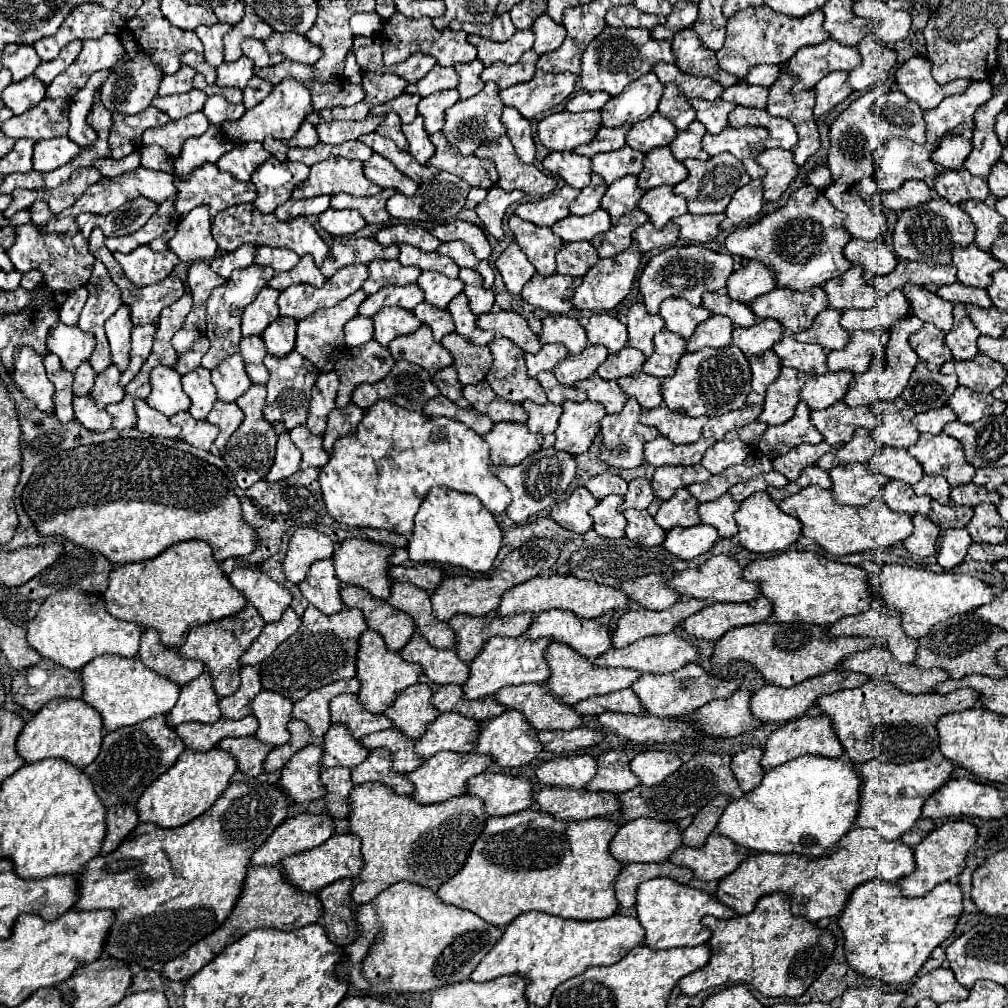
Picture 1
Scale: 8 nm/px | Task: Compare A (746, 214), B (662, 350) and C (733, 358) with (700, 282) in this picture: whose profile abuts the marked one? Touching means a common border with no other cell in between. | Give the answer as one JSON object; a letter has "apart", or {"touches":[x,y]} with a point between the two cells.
{"A":"apart","B":"apart","C":"apart"}

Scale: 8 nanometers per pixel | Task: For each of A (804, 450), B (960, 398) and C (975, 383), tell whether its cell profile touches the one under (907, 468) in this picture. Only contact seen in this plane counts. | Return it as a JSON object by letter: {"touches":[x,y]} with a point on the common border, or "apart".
{"A":"apart","B":"apart","C":"apart"}

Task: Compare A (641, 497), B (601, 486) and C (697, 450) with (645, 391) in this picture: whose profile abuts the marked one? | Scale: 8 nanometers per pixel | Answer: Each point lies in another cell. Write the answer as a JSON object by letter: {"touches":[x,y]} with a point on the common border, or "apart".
{"A":"apart","B":"apart","C":"apart"}

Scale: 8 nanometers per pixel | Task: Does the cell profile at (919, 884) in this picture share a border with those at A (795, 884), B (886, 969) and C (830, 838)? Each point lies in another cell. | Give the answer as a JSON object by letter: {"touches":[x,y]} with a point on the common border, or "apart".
{"A":{"touches":[912,870]},"B":{"touches":[921,895]},"C":"apart"}

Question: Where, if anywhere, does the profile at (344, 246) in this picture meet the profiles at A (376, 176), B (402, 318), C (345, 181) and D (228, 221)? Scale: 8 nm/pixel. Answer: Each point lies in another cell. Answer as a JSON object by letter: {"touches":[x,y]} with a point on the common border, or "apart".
{"A":"apart","B":"apart","C":"apart","D":{"touches":[325,257]}}

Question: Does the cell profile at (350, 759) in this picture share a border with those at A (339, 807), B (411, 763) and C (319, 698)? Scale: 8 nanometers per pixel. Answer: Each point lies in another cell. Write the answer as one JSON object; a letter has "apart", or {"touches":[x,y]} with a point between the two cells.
{"A":{"touches":[338,765]},"B":{"touches":[364,746]},"C":{"touches":[326,731]}}

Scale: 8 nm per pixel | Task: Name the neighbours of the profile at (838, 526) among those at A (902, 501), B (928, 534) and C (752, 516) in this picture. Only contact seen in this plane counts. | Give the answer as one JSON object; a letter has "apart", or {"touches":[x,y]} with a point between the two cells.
{"A":{"touches":[893,509]},"B":{"touches":[912,530]},"C":{"touches":[793,516]}}

